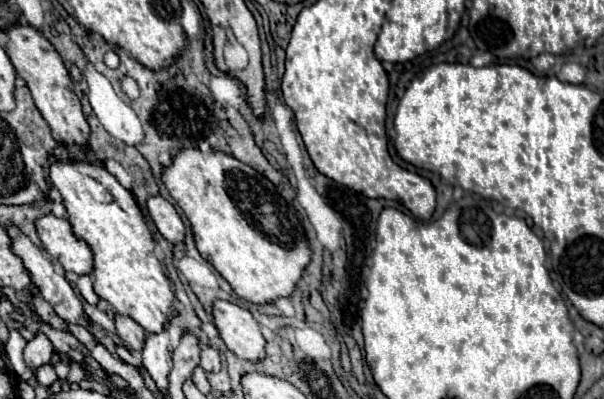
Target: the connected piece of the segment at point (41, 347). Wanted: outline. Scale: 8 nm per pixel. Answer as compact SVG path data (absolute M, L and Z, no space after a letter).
M42 334L36 336L36 338L32 338L32 340L26 344L26 348L24 348L24 362L26 362L26 366L32 368L32 370L40 368L42 364L48 364L50 358L52 358L52 344L50 344L50 340L48 340L46 336L42 336Z

